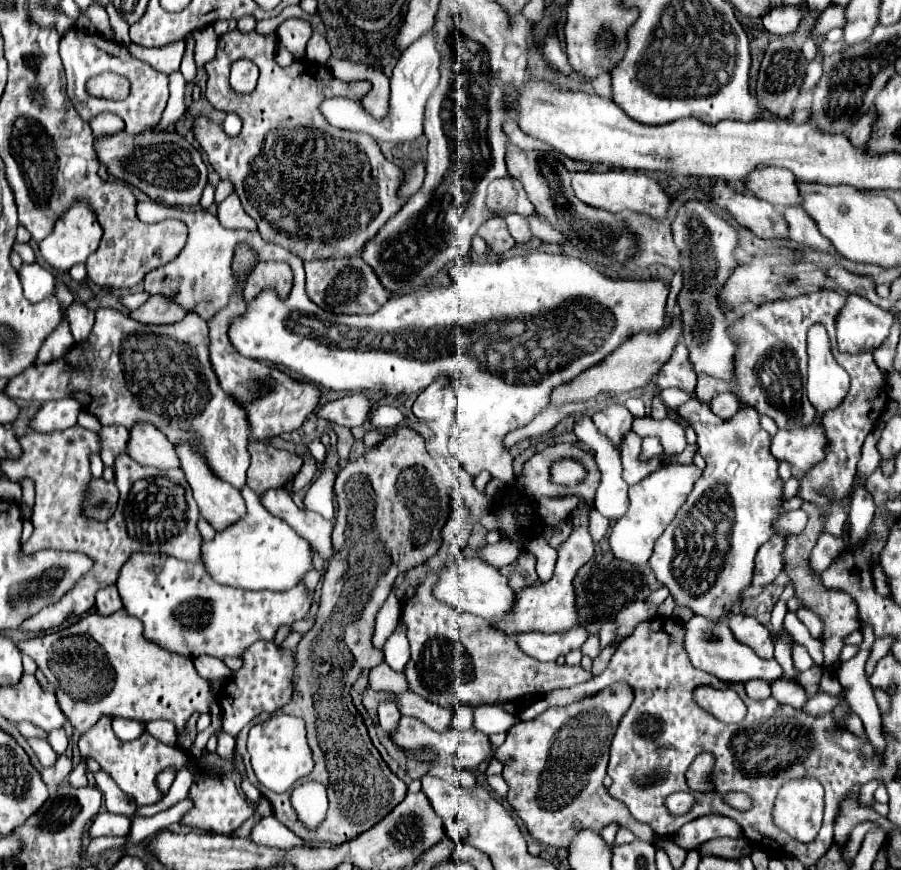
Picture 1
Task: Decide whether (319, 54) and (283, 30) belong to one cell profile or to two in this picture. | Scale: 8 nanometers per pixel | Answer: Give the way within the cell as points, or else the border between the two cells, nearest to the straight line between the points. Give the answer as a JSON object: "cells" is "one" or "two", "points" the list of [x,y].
{"cells":"two","points":[[303,60],[303,58],[305,57],[307,42],[309,41],[309,38],[311,38],[312,36],[312,27]]}

